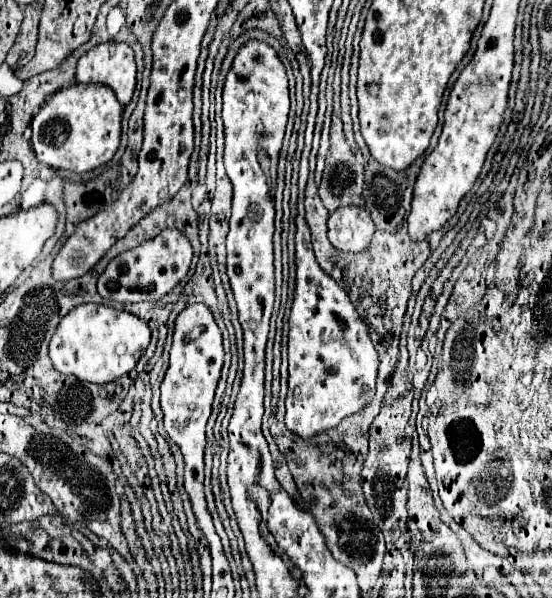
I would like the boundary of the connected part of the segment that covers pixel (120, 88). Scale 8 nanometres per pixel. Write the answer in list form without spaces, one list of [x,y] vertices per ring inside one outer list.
[[[106,41],[86,51],[76,63],[78,83],[102,83],[114,89],[118,101],[128,105],[136,89],[136,61],[126,43]]]

